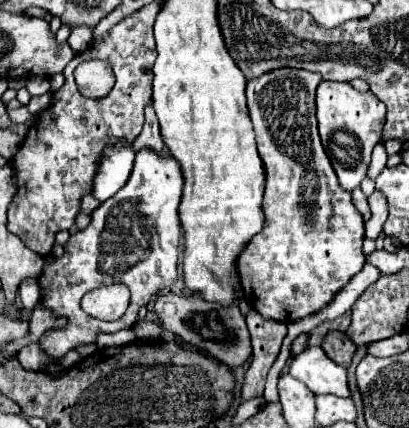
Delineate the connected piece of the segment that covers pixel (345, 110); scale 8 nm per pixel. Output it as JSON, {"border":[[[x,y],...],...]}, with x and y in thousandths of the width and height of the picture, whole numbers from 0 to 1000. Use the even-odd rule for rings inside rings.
{"border":[[[782,192],[773,210],[773,271],[787,341],[826,407],[826,425],[861,449],[895,416],[910,346],[934,318],[944,248],[910,215],[875,215],[846,192]],[[826,308],[851,308],[851,318],[836,318],[841,327],[831,332]]]}

